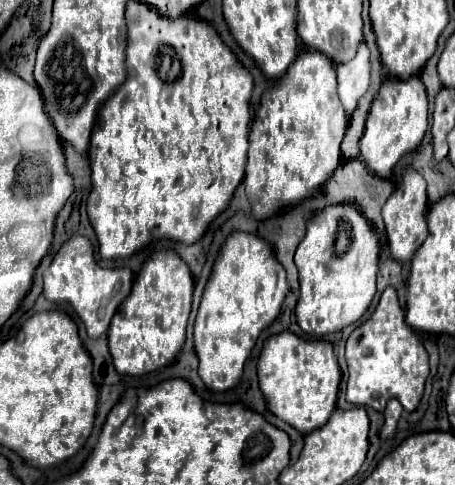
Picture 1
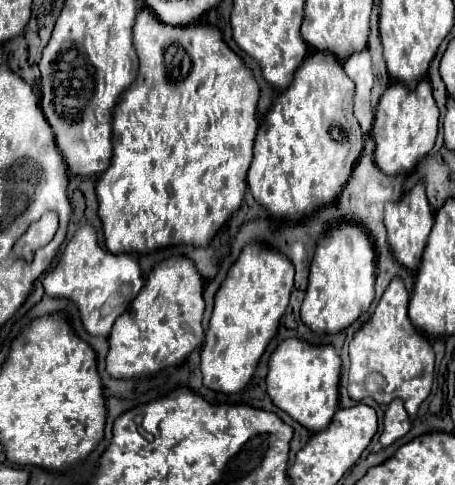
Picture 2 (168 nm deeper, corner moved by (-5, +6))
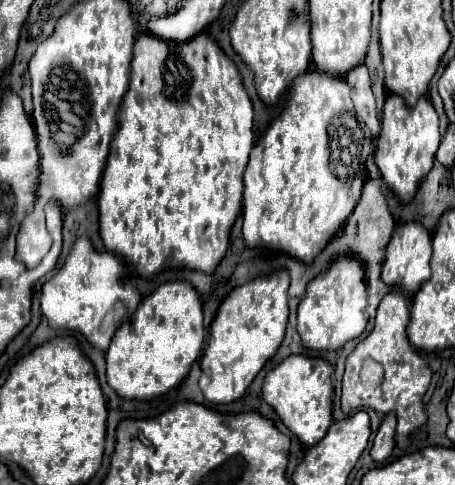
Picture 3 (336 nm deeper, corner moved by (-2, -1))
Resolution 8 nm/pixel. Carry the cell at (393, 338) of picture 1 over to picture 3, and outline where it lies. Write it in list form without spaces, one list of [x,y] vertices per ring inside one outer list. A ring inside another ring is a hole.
[[[389,292],[387,296],[383,296],[383,300],[377,308],[373,332],[365,340],[361,340],[357,344],[357,348],[347,356],[345,374],[343,374],[343,396],[341,396],[341,408],[345,414],[349,414],[349,410],[357,410],[363,406],[373,408],[375,412],[381,412],[381,414],[395,412],[397,414],[397,444],[399,446],[407,446],[409,432],[413,432],[415,428],[425,424],[427,418],[425,418],[421,400],[423,400],[423,396],[429,388],[429,382],[431,382],[431,368],[407,340],[407,334],[405,334],[407,324],[409,324],[407,300],[397,292]],[[365,358],[373,358],[379,364],[383,364],[383,368],[385,368],[383,384],[373,388],[371,392],[367,392],[367,388],[363,390],[363,382],[359,380],[359,370],[361,370],[361,364]]]

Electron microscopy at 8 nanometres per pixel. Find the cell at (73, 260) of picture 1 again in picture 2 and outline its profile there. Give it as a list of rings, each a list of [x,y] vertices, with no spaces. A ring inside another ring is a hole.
[[[84,225],[68,241],[58,267],[48,273],[42,283],[48,297],[70,299],[78,305],[82,325],[90,335],[108,337],[116,317],[128,309],[130,301],[134,301],[138,295],[138,289],[142,289],[144,277],[138,261],[132,255],[114,255],[108,249],[102,249],[96,241],[94,227]]]

